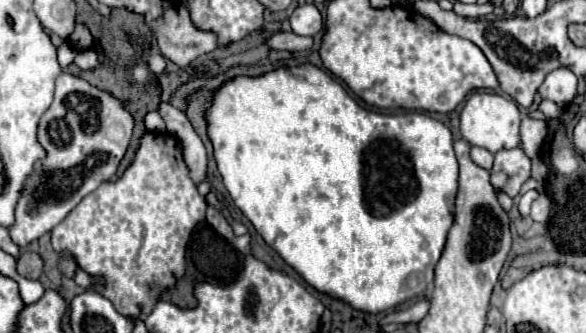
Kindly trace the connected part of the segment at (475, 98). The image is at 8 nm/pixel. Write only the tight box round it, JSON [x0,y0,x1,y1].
[460,90,520,152]

